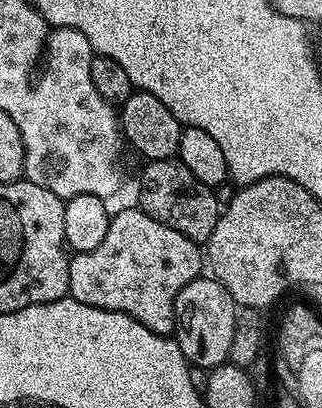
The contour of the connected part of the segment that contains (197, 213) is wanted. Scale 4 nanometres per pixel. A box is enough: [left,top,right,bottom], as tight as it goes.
[138,157,221,245]

